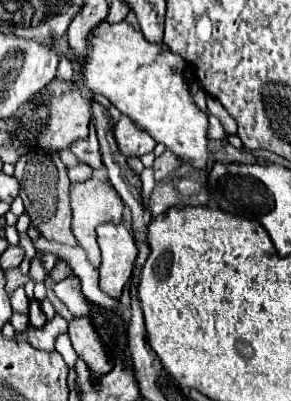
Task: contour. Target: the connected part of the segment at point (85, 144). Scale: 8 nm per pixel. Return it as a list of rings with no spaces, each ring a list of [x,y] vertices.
[[[90,124],[90,134],[84,140],[78,140],[70,146],[70,150],[76,154],[76,158],[88,166],[92,166],[94,170],[100,170],[102,164],[102,156],[100,156],[100,148],[98,148],[98,140],[96,140],[96,130]]]

